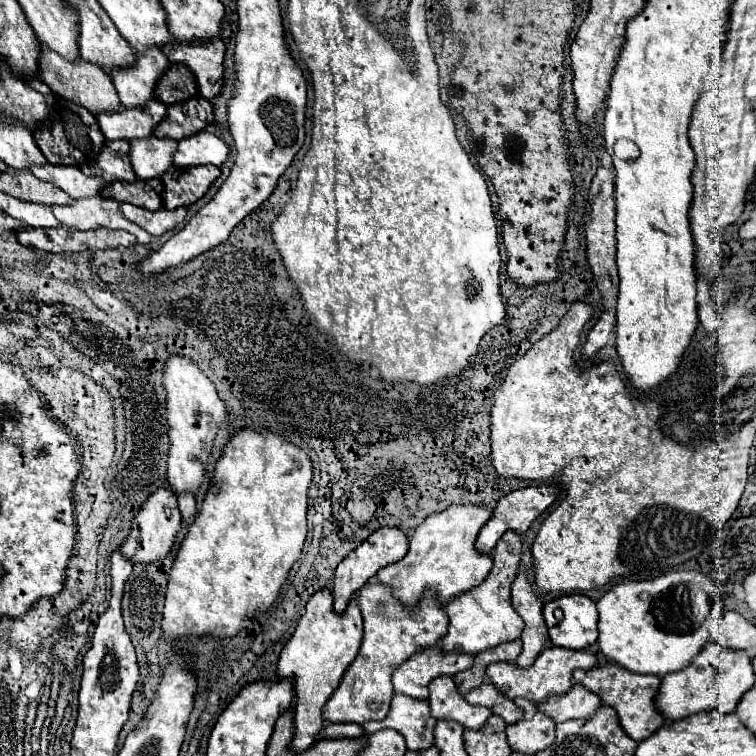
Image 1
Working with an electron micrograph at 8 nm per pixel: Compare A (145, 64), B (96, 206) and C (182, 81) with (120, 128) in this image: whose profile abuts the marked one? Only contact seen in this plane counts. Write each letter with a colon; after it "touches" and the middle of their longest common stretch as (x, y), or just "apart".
A: touches (138, 104)
B: apart
C: touches (161, 101)

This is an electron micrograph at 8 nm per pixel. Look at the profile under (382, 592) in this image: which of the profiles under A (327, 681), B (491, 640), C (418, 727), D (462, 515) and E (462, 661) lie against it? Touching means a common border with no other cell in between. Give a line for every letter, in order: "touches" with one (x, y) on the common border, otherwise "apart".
A: touches (344, 672)
B: touches (447, 625)
C: touches (385, 715)
D: touches (401, 603)
E: touches (404, 662)

